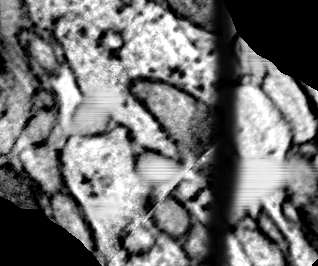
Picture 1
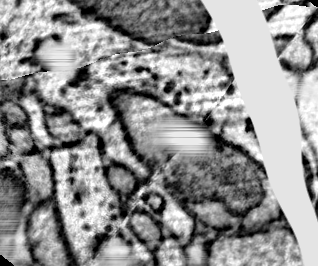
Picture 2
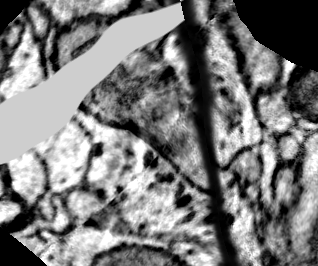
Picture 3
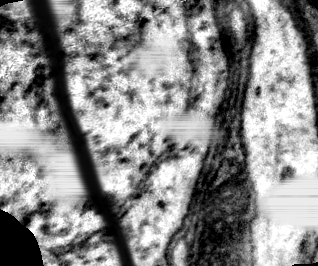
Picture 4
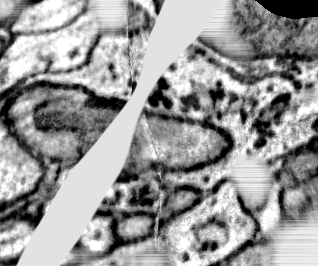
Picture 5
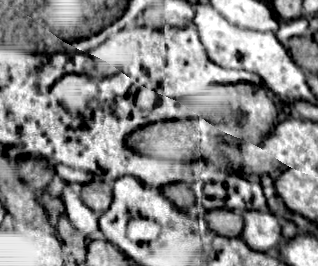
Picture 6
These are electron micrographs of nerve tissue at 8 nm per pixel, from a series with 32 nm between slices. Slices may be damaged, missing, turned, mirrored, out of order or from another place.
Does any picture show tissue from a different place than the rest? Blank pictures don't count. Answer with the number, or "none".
4

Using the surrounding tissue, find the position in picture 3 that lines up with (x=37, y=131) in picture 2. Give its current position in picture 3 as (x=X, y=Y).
(x=270, y=159)

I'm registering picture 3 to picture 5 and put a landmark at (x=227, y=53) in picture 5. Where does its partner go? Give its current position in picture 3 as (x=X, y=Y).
(x=159, y=251)

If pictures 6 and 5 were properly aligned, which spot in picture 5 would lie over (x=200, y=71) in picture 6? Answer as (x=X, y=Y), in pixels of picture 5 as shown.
(x=95, y=76)

